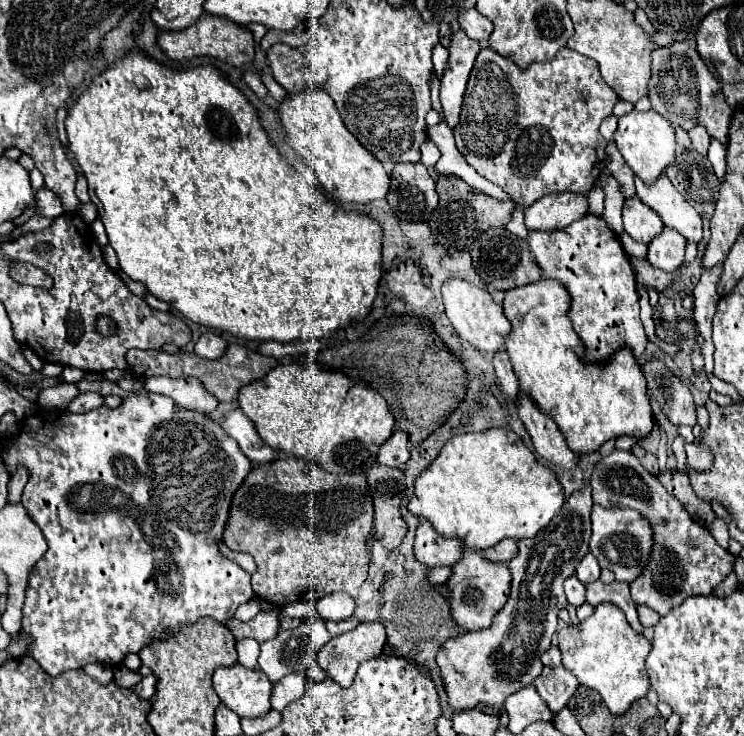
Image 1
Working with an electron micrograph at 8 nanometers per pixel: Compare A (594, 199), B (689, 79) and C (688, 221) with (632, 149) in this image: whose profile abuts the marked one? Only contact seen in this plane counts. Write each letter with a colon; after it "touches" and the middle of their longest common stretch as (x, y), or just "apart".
A: apart
B: touches (664, 117)
C: touches (650, 184)

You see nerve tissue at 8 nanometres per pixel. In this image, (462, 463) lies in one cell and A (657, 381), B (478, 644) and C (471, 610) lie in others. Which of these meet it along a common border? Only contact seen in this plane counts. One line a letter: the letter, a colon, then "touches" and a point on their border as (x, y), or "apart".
A: apart
B: touches (544, 526)
C: touches (473, 549)

